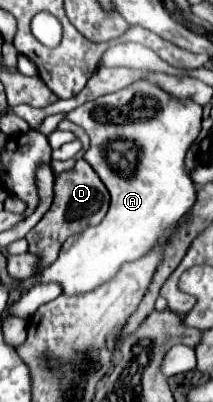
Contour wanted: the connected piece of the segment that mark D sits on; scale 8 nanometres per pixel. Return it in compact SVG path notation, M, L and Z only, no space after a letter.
M78 159L74 169L70 171L64 171L56 177L56 183L54 183L54 203L52 207L48 209L48 213L36 223L34 229L30 229L30 233L26 235L26 241L30 245L28 251L36 253L42 257L40 261L40 267L42 269L44 265L50 265L52 261L56 261L58 253L60 253L60 245L70 237L70 235L76 235L80 231L84 231L86 227L90 225L98 225L102 221L102 217L106 215L108 211L108 203L110 203L110 195L108 195L108 189L104 187L104 183L100 181L100 177L96 175L96 171L84 161L84 159Z

